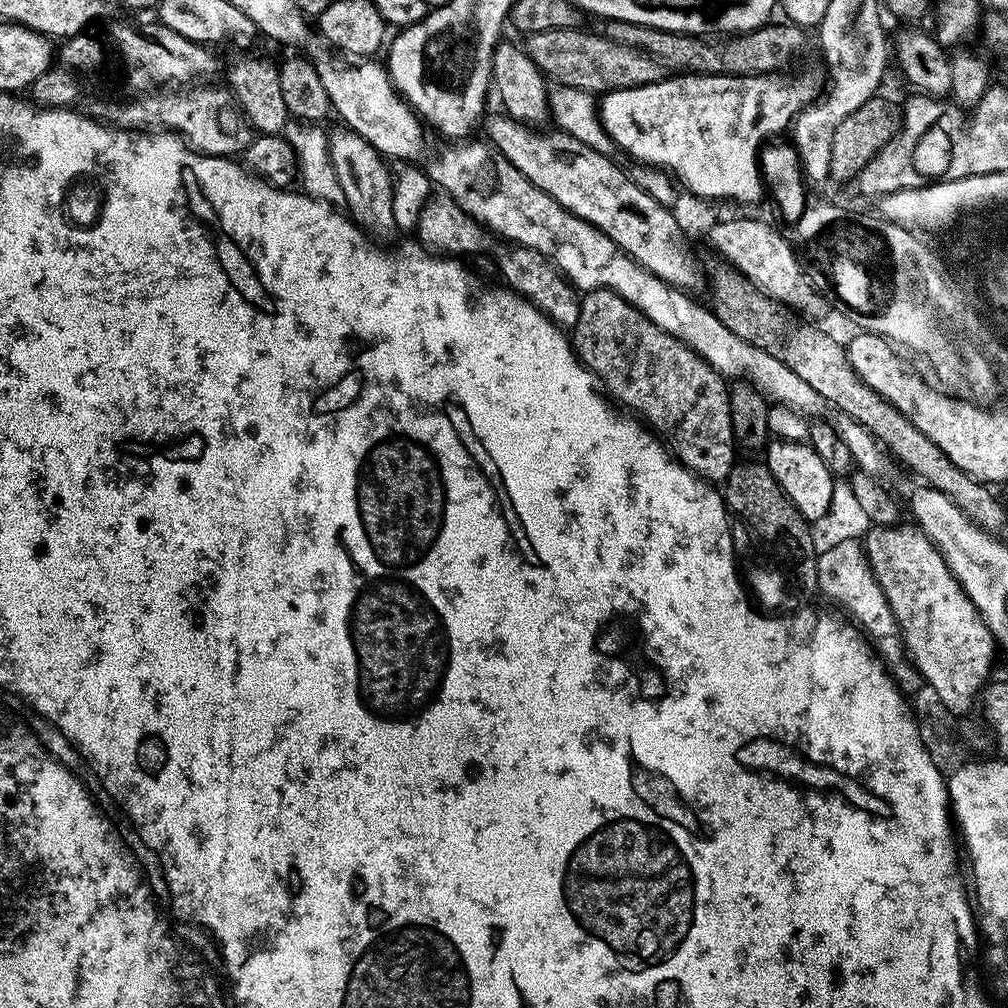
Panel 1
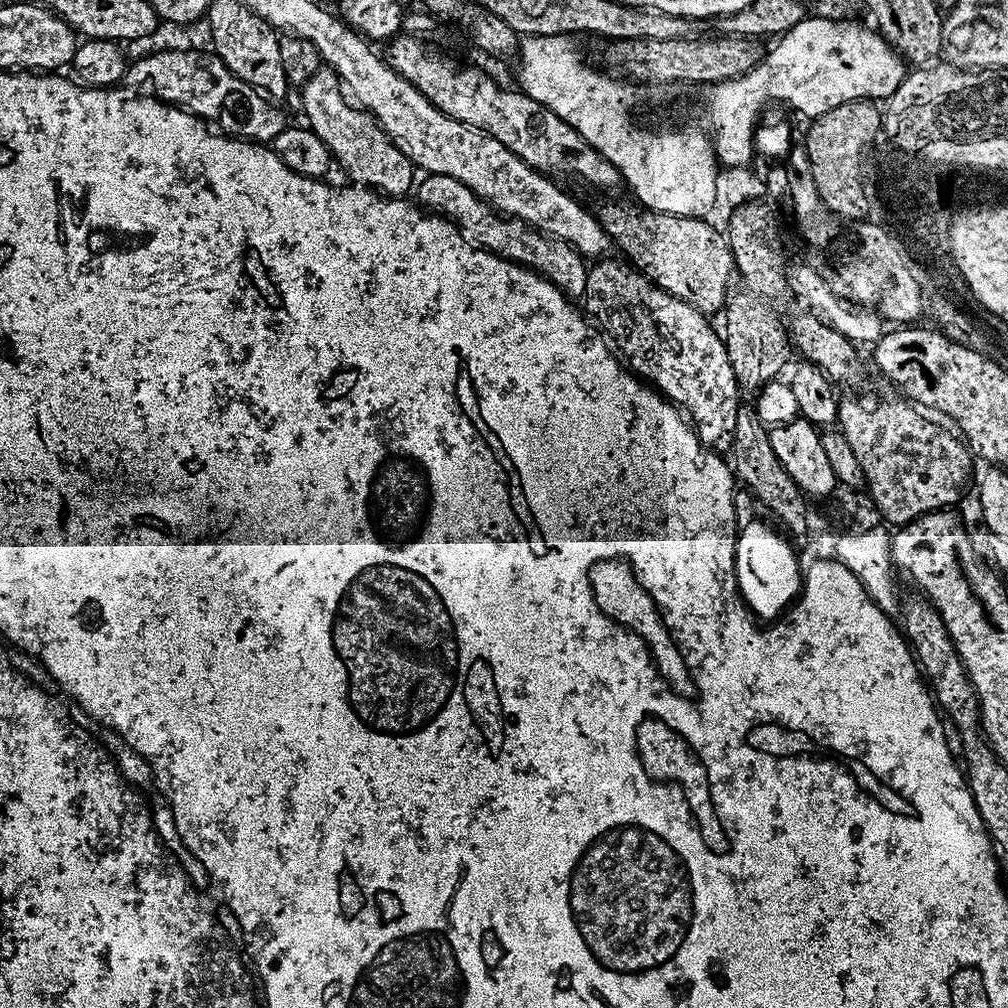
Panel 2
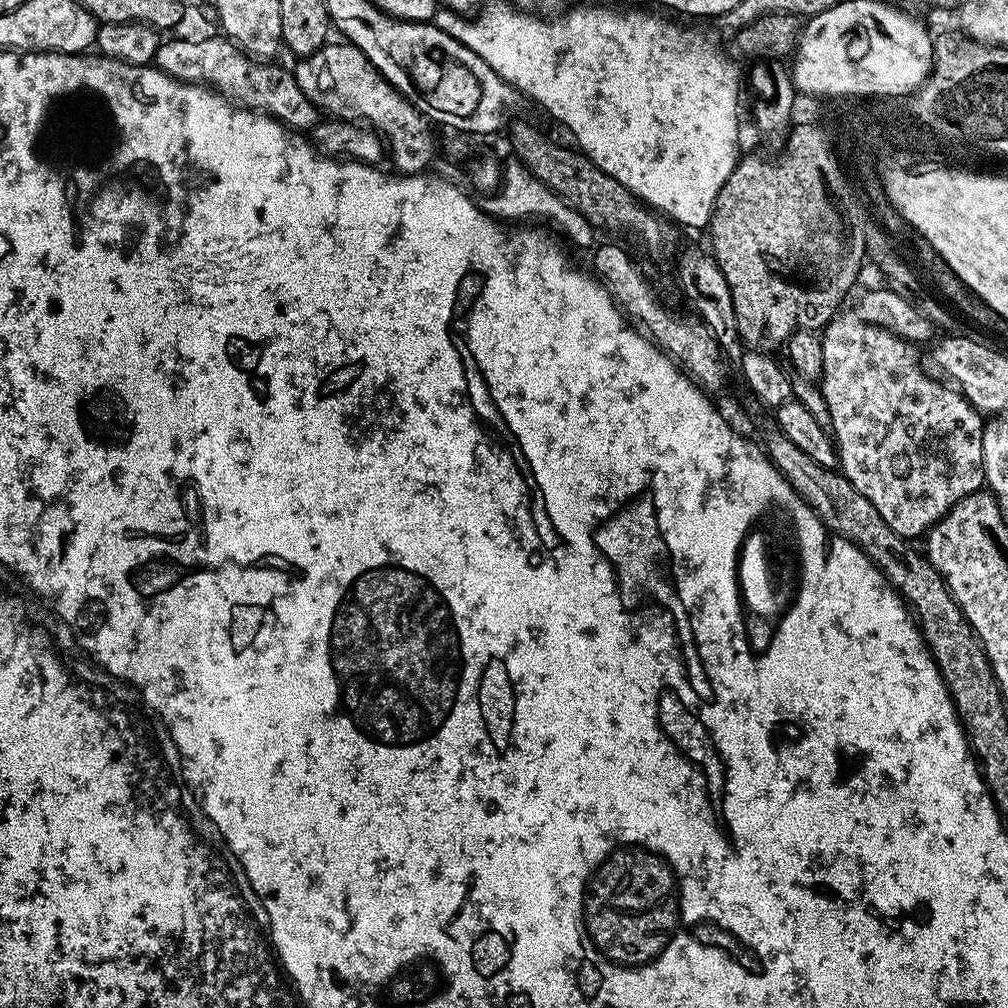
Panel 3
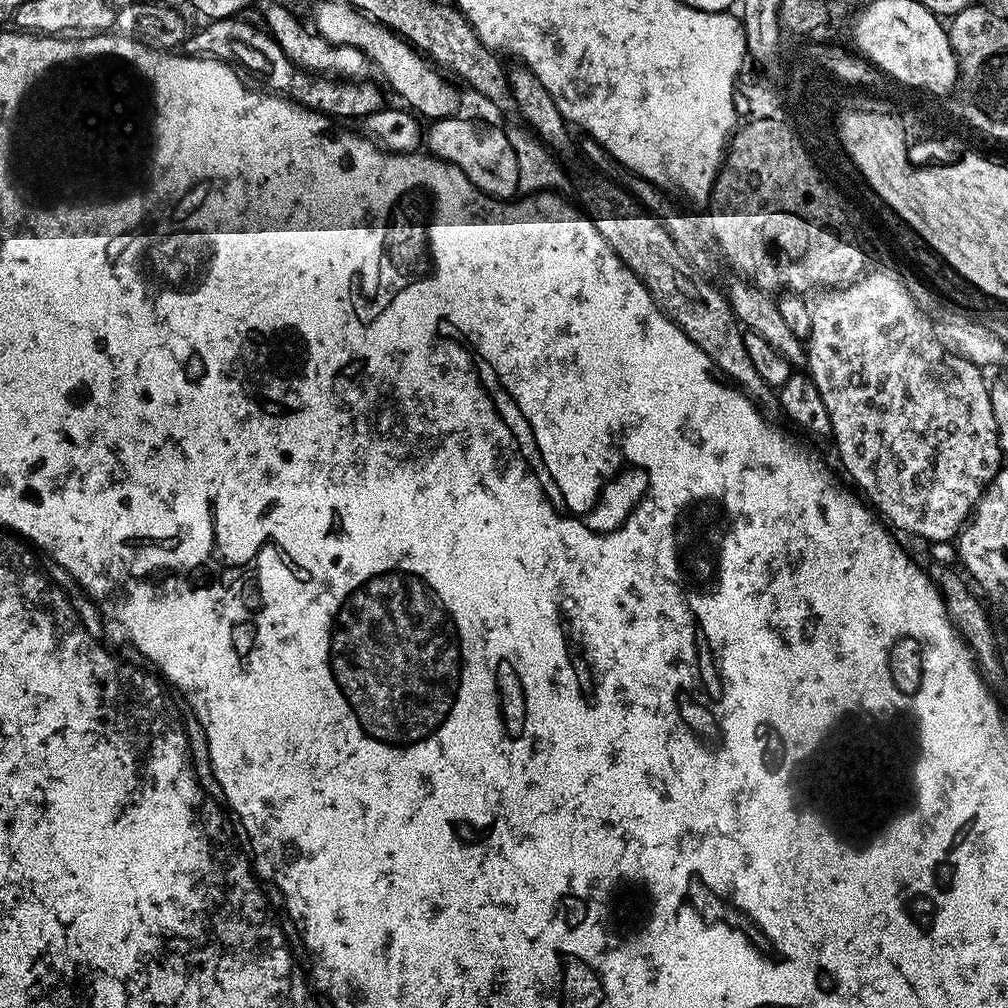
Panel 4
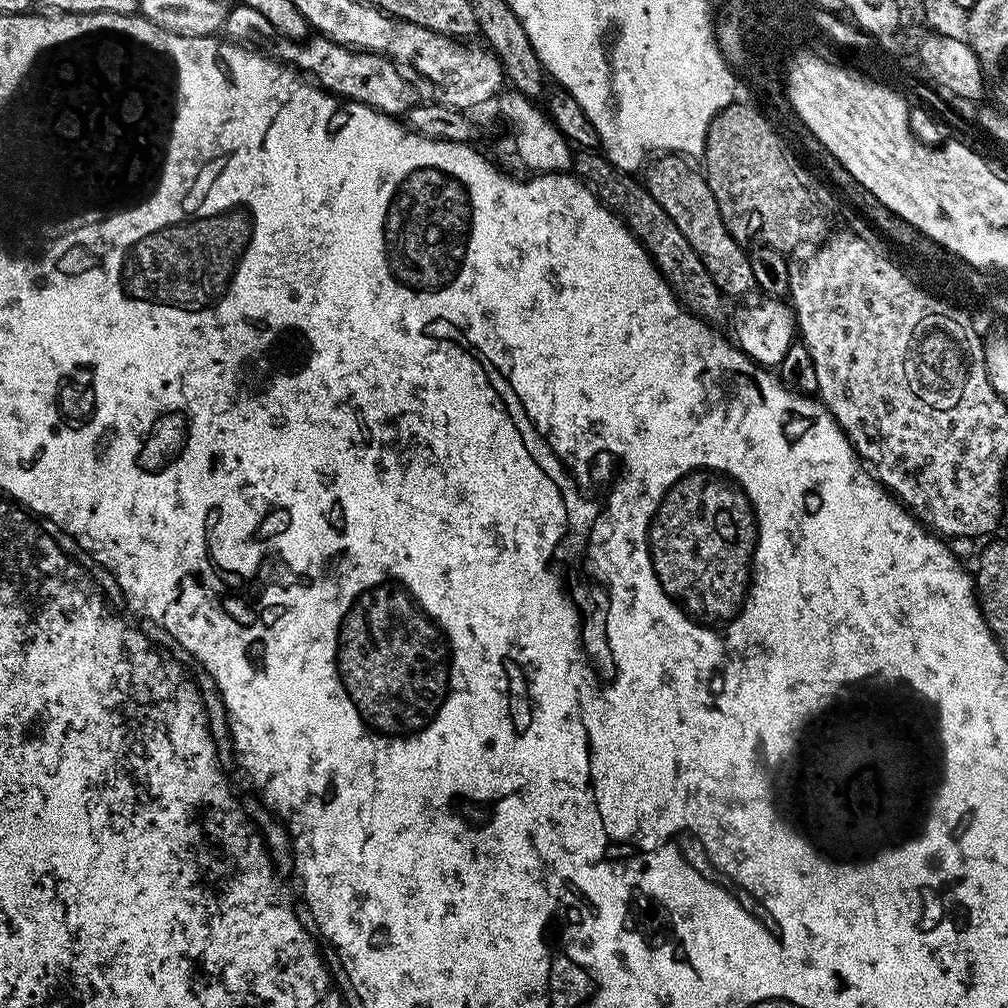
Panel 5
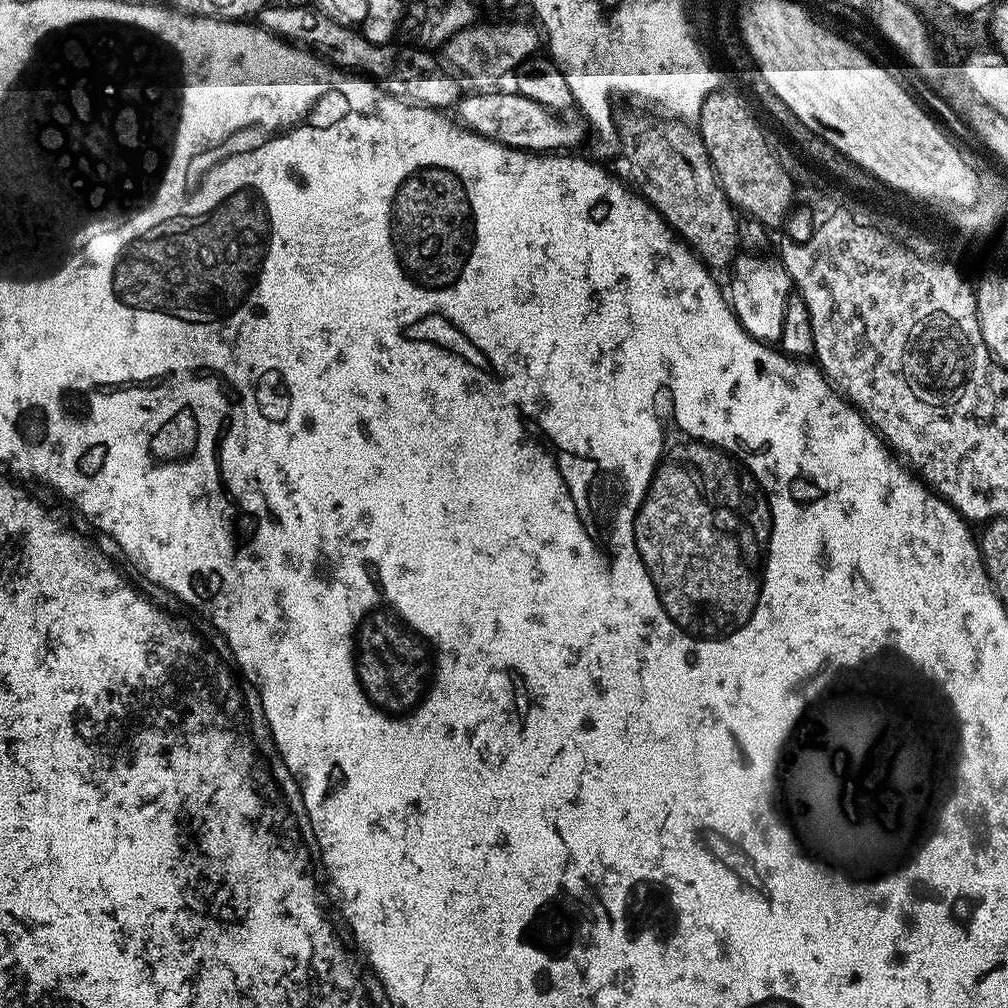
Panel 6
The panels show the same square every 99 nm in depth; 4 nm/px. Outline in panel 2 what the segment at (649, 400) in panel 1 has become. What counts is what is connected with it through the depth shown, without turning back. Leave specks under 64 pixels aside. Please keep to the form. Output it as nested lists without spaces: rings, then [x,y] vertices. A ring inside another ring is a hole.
[[[597,259],[589,267],[582,297],[583,311],[589,317],[596,316],[600,323],[599,331],[607,337],[611,347],[635,375],[686,413],[701,445],[721,454],[727,453],[732,447],[732,431],[738,422],[742,393],[734,378],[734,366],[730,366],[730,354],[724,345],[723,335],[708,325],[709,317],[705,313],[682,302],[682,298],[674,298],[666,290],[657,288],[623,259],[612,259]]]

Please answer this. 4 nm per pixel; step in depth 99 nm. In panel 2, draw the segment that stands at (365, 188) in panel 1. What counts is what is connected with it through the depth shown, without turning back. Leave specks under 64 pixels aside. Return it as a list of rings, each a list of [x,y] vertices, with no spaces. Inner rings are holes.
[[[321,67],[299,89],[300,104],[304,107],[307,127],[312,129],[322,142],[332,151],[332,159],[348,171],[348,176],[356,186],[371,188],[372,191],[393,198],[409,195],[408,187],[413,187],[414,165],[401,148],[394,143],[380,123],[369,112],[350,102],[339,78],[331,68]]]

